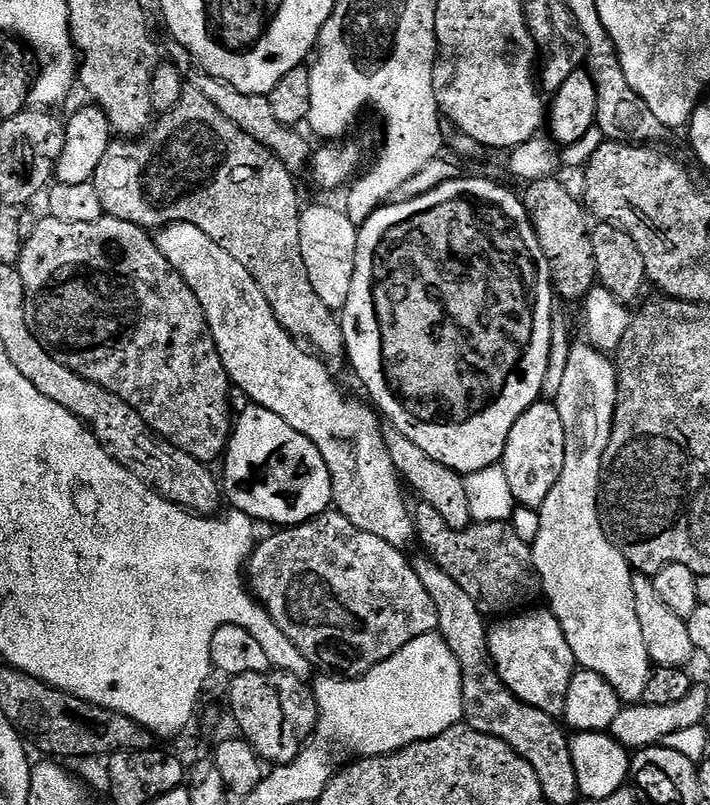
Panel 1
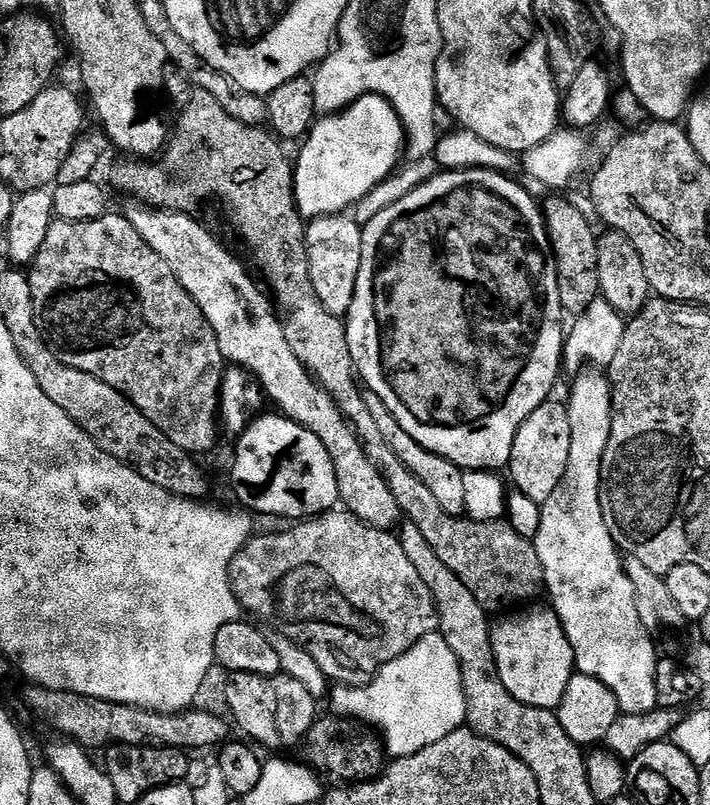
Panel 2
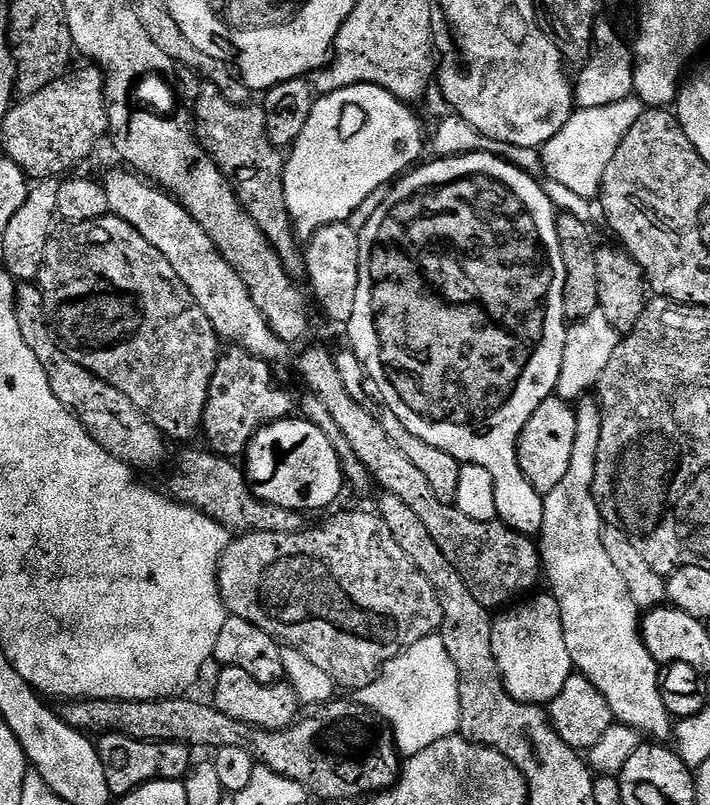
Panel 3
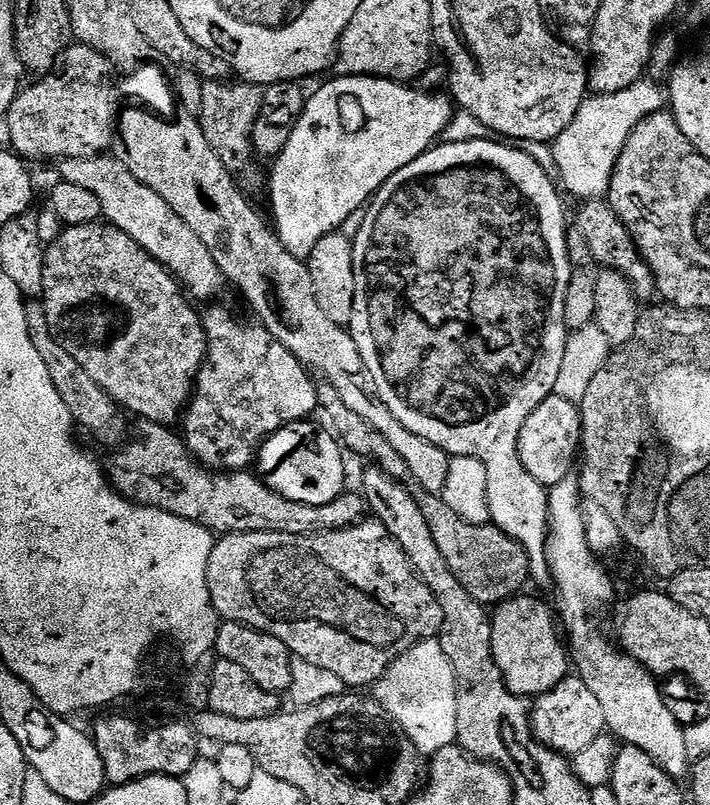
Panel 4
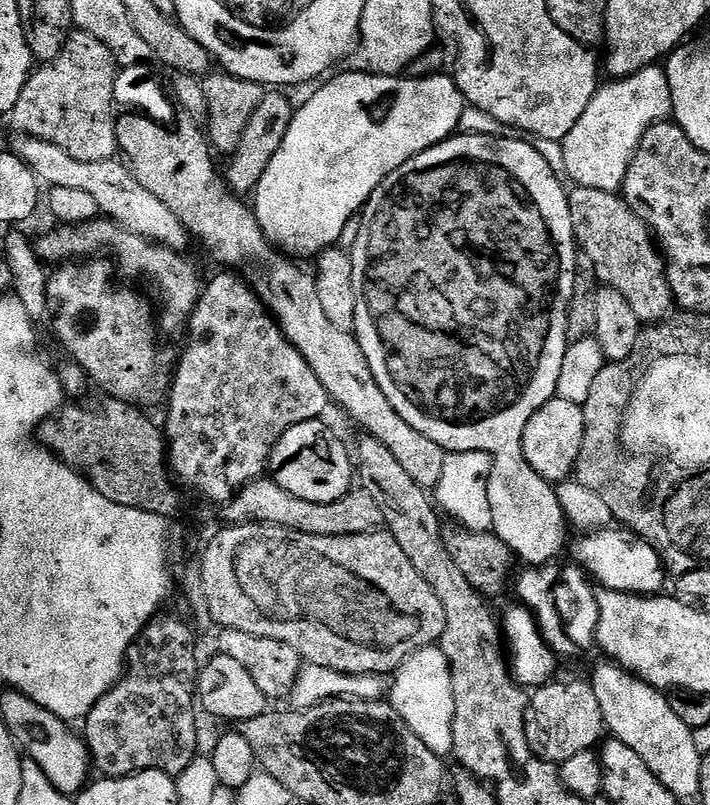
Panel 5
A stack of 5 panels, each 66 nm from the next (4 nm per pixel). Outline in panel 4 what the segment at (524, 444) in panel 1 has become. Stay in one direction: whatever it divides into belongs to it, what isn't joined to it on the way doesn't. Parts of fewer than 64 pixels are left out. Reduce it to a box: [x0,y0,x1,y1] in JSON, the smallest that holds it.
[518,394,582,490]

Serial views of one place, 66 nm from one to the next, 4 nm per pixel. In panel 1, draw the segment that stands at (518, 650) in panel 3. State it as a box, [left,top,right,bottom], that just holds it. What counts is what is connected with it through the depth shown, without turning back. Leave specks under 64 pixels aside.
[488,610,578,718]

